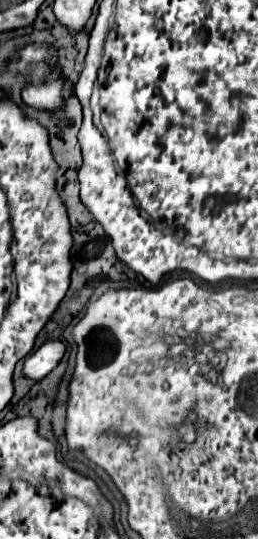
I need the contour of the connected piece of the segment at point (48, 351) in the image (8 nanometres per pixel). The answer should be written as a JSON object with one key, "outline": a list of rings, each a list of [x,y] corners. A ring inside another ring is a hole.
{"outline":[[[59,340],[45,342],[37,352],[33,352],[31,356],[25,358],[23,374],[31,380],[41,380],[61,362],[63,354],[65,354],[63,342],[59,342]]]}

